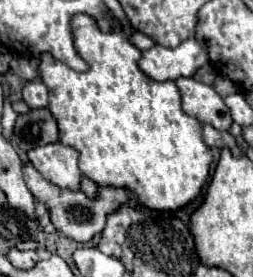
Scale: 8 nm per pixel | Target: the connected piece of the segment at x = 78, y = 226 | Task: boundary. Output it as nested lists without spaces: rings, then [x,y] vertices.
[[[32,163],[24,165],[24,181],[28,185],[28,189],[32,191],[32,195],[46,203],[50,219],[54,223],[54,227],[58,229],[58,233],[62,233],[64,237],[70,237],[78,243],[86,243],[90,241],[94,235],[102,233],[104,225],[106,225],[106,217],[114,211],[118,211],[124,203],[128,203],[132,199],[132,191],[128,189],[118,189],[118,187],[98,187],[98,195],[94,199],[88,199],[82,191],[72,191],[72,189],[62,189],[56,187],[54,183],[46,181],[34,167]]]

